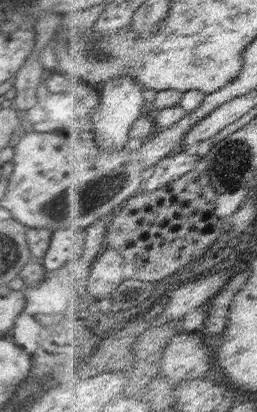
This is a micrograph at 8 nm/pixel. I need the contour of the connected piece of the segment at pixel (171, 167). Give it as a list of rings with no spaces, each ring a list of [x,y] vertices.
[[[181,149],[173,156],[165,158],[155,167],[154,176],[144,184],[144,188],[148,191],[155,191],[171,182],[180,180],[205,159],[201,159],[198,155],[188,154],[186,150]]]

